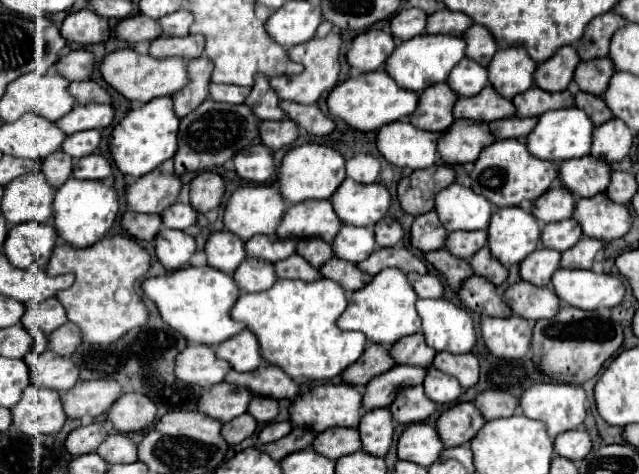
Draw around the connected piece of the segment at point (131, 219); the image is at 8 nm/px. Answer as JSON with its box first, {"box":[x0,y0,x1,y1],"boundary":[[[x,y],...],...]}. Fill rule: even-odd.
{"box":[120,211,162,241],"boundary":[[[126,211],[120,221],[122,229],[126,229],[136,241],[152,241],[162,225],[160,215],[140,215],[134,211]]]}

